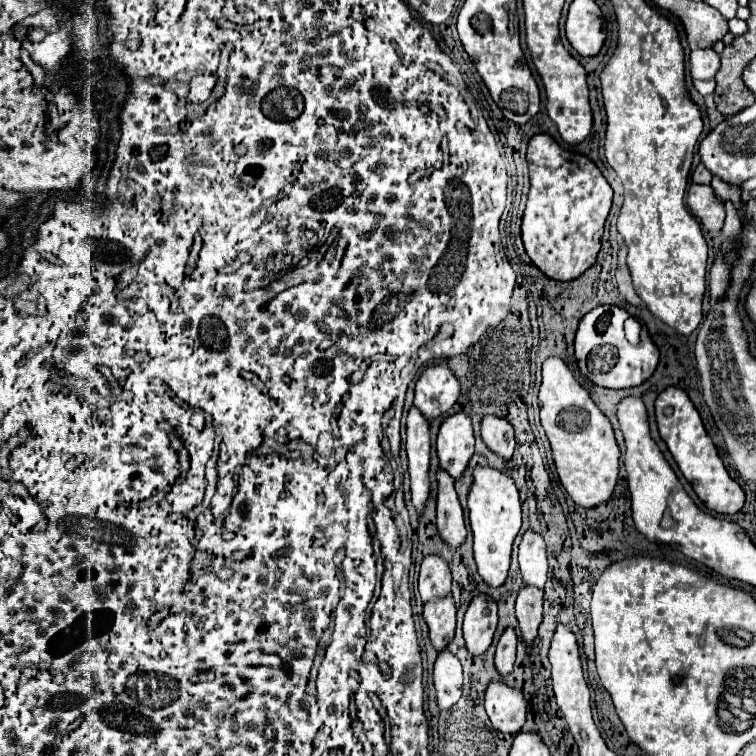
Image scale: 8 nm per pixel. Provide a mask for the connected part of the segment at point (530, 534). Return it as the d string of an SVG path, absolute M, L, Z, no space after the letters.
M530 529L524 533L520 551L518 551L518 561L520 561L524 585L544 589L546 575L548 575L548 563L546 563L546 547L538 533Z

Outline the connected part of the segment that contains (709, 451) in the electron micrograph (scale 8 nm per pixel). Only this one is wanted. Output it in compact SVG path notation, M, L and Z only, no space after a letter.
M668 387L656 397L656 421L658 421L662 441L668 445L676 465L680 467L682 475L688 479L688 483L692 485L700 501L710 511L716 511L722 515L738 513L744 505L744 489L736 481L732 481L732 477L728 475L722 459L716 453L712 439L708 437L702 425L700 413L696 411L694 403L690 401L684 389Z

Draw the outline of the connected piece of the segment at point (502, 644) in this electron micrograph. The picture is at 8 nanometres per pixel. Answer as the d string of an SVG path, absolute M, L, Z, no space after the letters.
M506 629L496 645L496 655L494 655L494 667L500 673L500 677L512 673L514 659L516 659L516 633L512 629Z

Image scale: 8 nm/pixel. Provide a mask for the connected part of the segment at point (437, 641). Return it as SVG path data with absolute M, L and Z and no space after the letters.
M452 597L430 601L424 605L424 621L428 625L428 637L436 651L448 647L456 631L456 607Z

